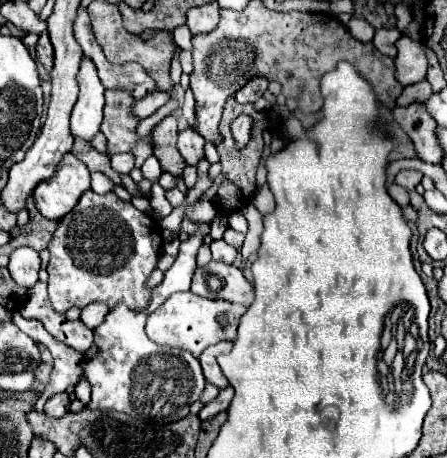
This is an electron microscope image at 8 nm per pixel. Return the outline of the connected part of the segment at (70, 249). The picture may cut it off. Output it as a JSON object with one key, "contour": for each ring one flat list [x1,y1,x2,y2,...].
{"contour":[[87,190,87,192,79,198,77,206,75,206,69,214,65,214,65,216,59,220,59,226,57,226,55,234,53,234,53,240,49,242,51,260,49,260,49,266,47,266,47,272,49,272,49,282,47,282,47,284,49,284,49,300,51,300,53,308,55,308,57,312,67,312,67,310,73,308,73,306,77,306,77,308,85,308,85,306,91,304,91,302,105,302,109,308,113,308,113,306,117,306,117,304,127,304,131,310,143,310,143,308,149,304,149,298,151,298,151,290,147,288,145,282,147,282,147,278,151,276,151,272,155,270,155,266,157,266,157,262,159,262,161,244,163,244,163,240,161,240,159,224,157,224,149,214,139,212,137,208,133,208,131,202,123,202,123,200,119,200,113,192,99,196,99,194,95,194,93,190]]}

